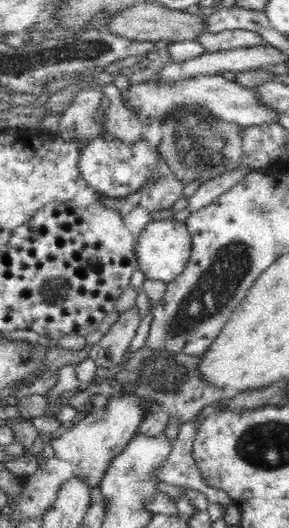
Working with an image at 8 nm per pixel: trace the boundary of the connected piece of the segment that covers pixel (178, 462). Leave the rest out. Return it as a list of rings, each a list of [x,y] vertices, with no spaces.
[[[195,418],[180,426],[177,440],[173,441],[168,458],[154,473],[160,482],[199,490],[208,497],[210,503],[227,507],[231,502],[229,496],[223,490],[208,486],[198,466],[194,466],[193,444],[198,426],[200,424],[197,424]]]

